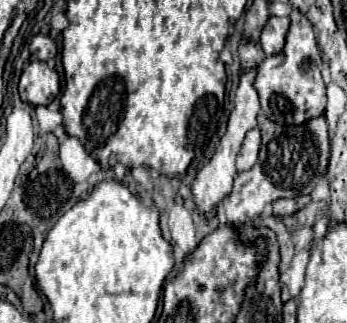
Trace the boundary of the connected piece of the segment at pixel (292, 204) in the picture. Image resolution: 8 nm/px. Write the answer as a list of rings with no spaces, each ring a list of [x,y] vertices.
[[[300,195],[294,199],[276,199],[274,201],[274,215],[276,217],[284,217],[284,215],[294,215],[296,211],[300,211],[304,205],[310,203],[310,195]]]

